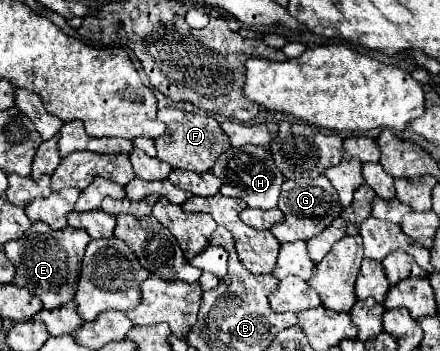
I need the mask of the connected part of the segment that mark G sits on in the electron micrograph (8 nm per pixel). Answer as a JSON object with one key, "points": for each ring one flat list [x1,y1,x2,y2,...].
{"points":[[319,175,315,179,287,179,281,185,281,197,279,197,279,209,285,215,285,221,271,227,271,233,281,241,309,241,311,237,319,235,333,219,341,215,341,205,335,187,331,187,329,179,325,175]]}

